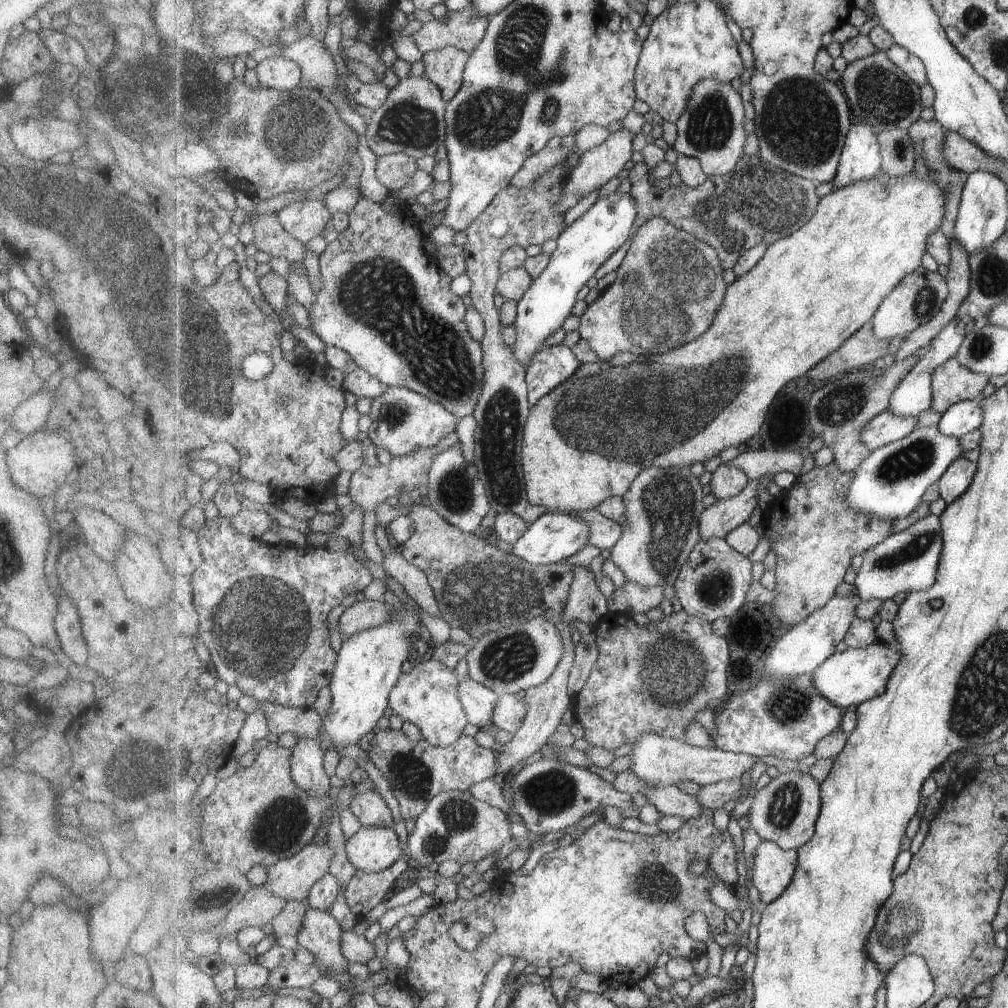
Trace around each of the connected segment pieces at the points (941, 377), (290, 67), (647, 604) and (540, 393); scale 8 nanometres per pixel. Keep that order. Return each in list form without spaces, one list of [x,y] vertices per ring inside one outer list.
[[[955,357],[948,360],[947,363],[942,364],[933,373],[933,386],[934,386],[934,401],[932,408],[937,412],[947,412],[953,404],[957,404],[959,400],[981,398],[981,392],[987,388],[989,384],[990,375],[985,373],[976,373],[975,371],[967,368],[961,361]]]
[[[283,56],[269,57],[258,63],[255,69],[263,88],[267,87],[283,92],[304,84],[300,64]]]
[[[628,581],[623,588],[615,590],[609,596],[610,613],[622,613],[629,610],[634,614],[647,614],[653,608],[659,608],[665,600],[663,586],[642,587],[640,584]]]
[[[563,345],[543,348],[526,369],[528,399],[534,405],[571,378],[582,364],[572,349]]]

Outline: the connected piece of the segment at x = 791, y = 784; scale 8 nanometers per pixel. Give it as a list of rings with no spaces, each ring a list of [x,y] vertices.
[[[780,773],[755,793],[749,809],[750,828],[755,829],[763,840],[773,841],[786,851],[804,847],[816,835],[816,824],[822,809],[820,783],[810,773]]]

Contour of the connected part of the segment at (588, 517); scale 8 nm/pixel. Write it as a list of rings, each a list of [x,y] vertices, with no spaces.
[[[596,509],[577,513],[581,515],[592,528],[592,536],[588,544],[596,546],[600,550],[612,549],[624,535],[624,526],[609,517],[603,516]]]

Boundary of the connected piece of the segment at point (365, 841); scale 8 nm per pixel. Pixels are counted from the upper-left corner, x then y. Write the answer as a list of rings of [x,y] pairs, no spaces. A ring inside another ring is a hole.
[[[363,827],[348,839],[346,851],[352,870],[378,873],[392,867],[405,856],[399,836],[387,827]]]

